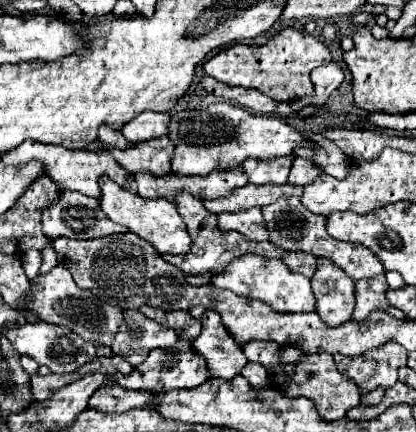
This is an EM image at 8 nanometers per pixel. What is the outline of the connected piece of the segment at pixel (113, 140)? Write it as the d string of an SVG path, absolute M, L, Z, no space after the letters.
M100 126L98 138L102 140L102 144L112 146L112 148L128 148L128 146L130 146L130 142L126 142L126 138L122 136L122 132L112 130L112 128L108 128L108 126L104 126L104 128Z

